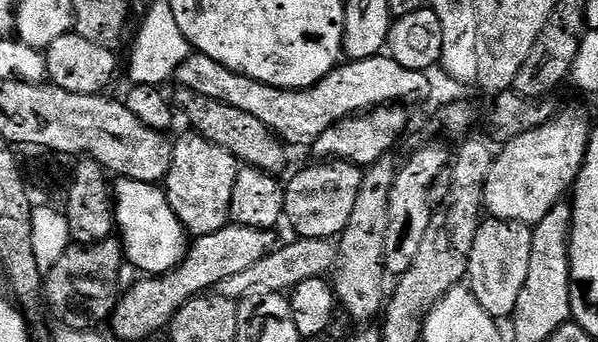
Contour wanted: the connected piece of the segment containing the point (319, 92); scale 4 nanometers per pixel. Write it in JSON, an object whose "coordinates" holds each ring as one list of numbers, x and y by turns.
{"coordinates":[[192,52,177,67,173,81,180,89,197,91,197,95,209,95,209,99,217,99,221,103,237,107,237,111,254,115,288,146,309,147,317,139,317,135,329,131,329,127,346,117,378,109,380,105,408,103,407,101,425,96,431,89,431,81,427,77,430,76,424,71,409,71,409,67,401,67,401,63,394,61,391,56,380,55,340,63,329,75,325,75,325,79,308,89,278,89,235,73,229,67,217,63,217,59]]}

